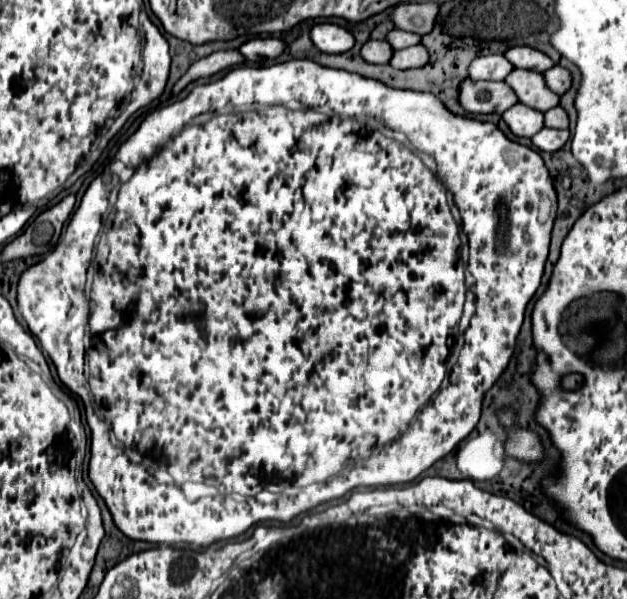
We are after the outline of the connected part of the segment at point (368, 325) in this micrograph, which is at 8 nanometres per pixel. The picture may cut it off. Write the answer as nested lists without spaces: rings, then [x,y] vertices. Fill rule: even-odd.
[[[289,60],[289,62],[283,62],[283,64],[273,64],[273,66],[267,66],[267,67],[264,67],[264,66],[252,66],[252,65],[245,65],[245,64],[243,64],[243,65],[240,65],[240,66],[239,66],[239,67],[235,67],[235,69],[232,69],[232,70],[231,70],[231,72],[227,72],[227,74],[225,74],[225,76],[223,76],[223,78],[219,78],[219,80],[215,80],[215,82],[209,82],[209,84],[199,84],[199,86],[195,86],[195,88],[193,88],[193,90],[191,90],[191,92],[189,92],[189,94],[187,94],[187,96],[185,96],[185,98],[183,98],[183,100],[179,100],[179,102],[175,102],[175,104],[170,104],[170,105],[167,105],[167,106],[160,106],[160,107],[158,107],[158,108],[156,108],[156,109],[154,109],[154,110],[152,110],[152,111],[151,111],[151,112],[149,112],[149,113],[148,113],[148,115],[146,115],[146,117],[145,117],[145,118],[144,118],[144,120],[143,120],[143,122],[142,122],[142,123],[141,123],[141,125],[140,125],[140,127],[139,127],[139,128],[138,128],[138,129],[137,129],[137,131],[136,131],[136,132],[135,132],[135,133],[134,133],[134,134],[133,134],[133,135],[132,135],[132,136],[131,136],[131,137],[130,137],[130,138],[129,138],[129,139],[128,139],[128,140],[127,140],[127,141],[125,141],[125,142],[124,142],[124,143],[123,143],[123,144],[122,144],[122,145],[121,145],[121,146],[120,146],[120,148],[119,148],[119,150],[118,150],[118,152],[117,152],[117,153],[116,153],[116,155],[115,155],[115,157],[121,157],[121,161],[124,161],[124,162],[125,162],[125,175],[127,175],[127,176],[128,176],[128,178],[129,178],[129,177],[130,177],[130,176],[131,176],[131,175],[132,175],[132,174],[133,174],[133,173],[134,173],[134,172],[135,172],[135,174],[133,174],[133,176],[131,176],[131,178],[129,178],[129,180],[127,180],[127,182],[125,182],[125,184],[123,184],[123,186],[121,186],[121,190],[119,190],[119,198],[117,198],[117,202],[115,202],[115,206],[113,206],[113,210],[111,210],[111,212],[109,212],[109,218],[107,218],[107,222],[105,222],[105,226],[103,226],[103,223],[101,223],[101,222],[103,222],[103,219],[104,219],[104,218],[103,218],[103,216],[105,216],[105,215],[106,215],[106,214],[107,214],[107,213],[108,213],[108,211],[109,211],[109,194],[111,194],[111,190],[113,190],[113,188],[115,188],[115,182],[117,182],[117,176],[113,176],[113,172],[110,172],[110,165],[111,165],[111,164],[117,164],[117,162],[119,162],[119,161],[113,161],[113,162],[112,162],[112,163],[110,163],[110,164],[109,164],[109,165],[108,165],[108,167],[107,167],[107,172],[103,172],[103,174],[101,174],[101,176],[97,176],[97,178],[95,178],[95,180],[93,180],[93,182],[91,182],[91,186],[89,186],[89,188],[87,188],[87,192],[85,192],[85,194],[83,194],[83,200],[81,200],[81,204],[79,204],[79,208],[77,208],[77,212],[75,212],[75,214],[73,214],[73,218],[71,218],[71,222],[69,222],[69,226],[67,226],[67,232],[65,232],[65,234],[63,234],[63,236],[61,236],[61,240],[59,240],[59,244],[57,244],[57,246],[55,246],[55,250],[53,250],[53,252],[51,252],[51,254],[49,254],[49,256],[45,256],[45,258],[43,258],[43,260],[41,260],[41,262],[37,262],[37,264],[35,264],[35,266],[31,266],[31,268],[27,268],[27,270],[25,270],[25,272],[23,272],[23,274],[21,274],[21,280],[19,280],[19,290],[17,290],[17,302],[19,302],[19,312],[21,312],[21,316],[23,316],[23,318],[25,318],[25,322],[27,322],[27,326],[29,326],[29,329],[28,329],[28,331],[29,331],[29,330],[31,330],[31,333],[30,333],[30,334],[31,334],[31,335],[32,335],[32,336],[33,336],[33,337],[34,337],[34,338],[35,338],[35,339],[36,339],[36,340],[38,340],[38,338],[39,338],[39,342],[41,342],[41,348],[43,348],[43,352],[45,352],[45,354],[49,354],[49,358],[51,358],[51,360],[53,360],[53,364],[55,364],[55,368],[57,368],[57,374],[59,374],[59,378],[61,378],[61,382],[63,382],[63,384],[65,384],[65,386],[67,386],[67,388],[69,388],[69,390],[73,390],[73,394],[77,394],[77,396],[79,396],[79,398],[81,398],[81,400],[83,400],[83,404],[85,404],[85,412],[87,412],[87,416],[91,416],[91,418],[89,418],[89,420],[87,420],[87,422],[89,422],[89,428],[91,428],[91,460],[89,460],[89,478],[91,478],[91,482],[93,482],[93,486],[95,486],[95,488],[97,488],[97,492],[99,492],[99,496],[101,496],[101,498],[103,498],[103,500],[105,500],[105,504],[107,504],[107,508],[109,508],[109,512],[111,512],[111,516],[113,516],[113,522],[115,522],[115,524],[117,524],[117,528],[119,528],[119,530],[121,530],[121,532],[123,532],[123,534],[125,534],[125,536],[129,536],[129,538],[133,538],[133,540],[145,540],[145,542],[153,542],[153,544],[159,544],[159,546],[177,546],[177,545],[182,545],[182,546],[189,546],[189,547],[190,547],[190,546],[192,546],[192,547],[194,547],[194,549],[195,549],[195,550],[202,550],[202,549],[204,549],[204,548],[207,548],[207,547],[208,547],[208,546],[209,546],[209,544],[213,544],[213,542],[217,542],[217,540],[229,540],[229,538],[235,538],[235,536],[239,536],[239,534],[243,534],[243,532],[245,532],[245,530],[249,530],[249,528],[251,528],[251,526],[253,526],[253,524],[257,524],[257,522],[265,522],[265,520],[281,520],[281,522],[289,522],[289,520],[291,520],[291,518],[295,518],[295,516],[297,516],[297,514],[301,514],[301,512],[305,512],[305,510],[309,510],[309,508],[315,508],[315,506],[317,506],[317,504],[323,504],[323,502],[329,502],[329,500],[337,500],[337,498],[341,498],[341,496],[345,496],[345,494],[347,494],[347,492],[349,492],[349,490],[353,490],[353,488],[357,488],[357,486],[393,486],[393,484],[405,484],[405,482],[413,482],[413,480],[415,480],[415,478],[417,478],[417,476],[419,476],[419,474],[421,474],[421,472],[425,472],[425,470],[427,470],[427,468],[429,468],[429,466],[433,466],[433,464],[435,464],[435,462],[437,462],[437,460],[439,460],[439,458],[443,458],[443,456],[445,456],[445,454],[449,454],[449,452],[451,452],[451,450],[453,450],[453,448],[455,448],[455,446],[457,446],[457,444],[459,444],[459,442],[461,442],[461,440],[465,440],[465,438],[467,438],[467,436],[469,436],[469,432],[471,432],[471,430],[473,430],[473,428],[475,428],[475,424],[477,424],[477,422],[479,422],[479,419],[480,419],[480,416],[481,416],[481,400],[483,400],[483,394],[485,394],[485,392],[487,392],[487,390],[489,390],[489,388],[491,388],[491,386],[493,386],[493,382],[495,382],[495,380],[497,380],[497,378],[499,378],[499,376],[501,376],[501,372],[503,372],[503,370],[505,370],[505,368],[507,368],[507,364],[509,364],[509,360],[511,360],[511,354],[513,354],[513,348],[515,348],[515,340],[517,340],[517,334],[519,334],[519,330],[521,330],[521,324],[523,324],[523,316],[525,316],[525,308],[527,308],[527,304],[529,304],[529,300],[531,300],[531,298],[533,298],[533,296],[535,296],[535,292],[537,292],[537,288],[539,288],[539,284],[541,284],[541,279],[542,279],[542,276],[543,276],[543,273],[544,273],[544,266],[545,266],[545,263],[546,263],[546,260],[547,260],[547,257],[548,257],[548,254],[549,254],[549,247],[550,247],[550,241],[551,241],[551,231],[552,231],[552,229],[553,229],[553,226],[554,226],[554,221],[555,221],[555,218],[556,218],[556,214],[557,214],[557,208],[558,208],[558,202],[557,202],[557,194],[556,194],[556,191],[555,191],[555,188],[554,188],[554,186],[553,186],[553,182],[551,182],[551,176],[549,176],[549,172],[547,172],[547,166],[545,166],[545,162],[543,162],[543,158],[541,158],[541,156],[539,156],[539,154],[537,154],[537,152],[535,152],[535,150],[533,150],[533,148],[527,148],[527,146],[521,146],[521,144],[517,144],[517,142],[511,142],[511,140],[509,140],[509,138],[505,138],[505,134],[503,134],[503,132],[501,132],[501,130],[499,130],[499,128],[497,128],[497,126],[495,126],[495,124],[493,124],[493,122],[479,122],[479,120],[471,120],[471,118],[461,118],[461,116],[455,116],[455,114],[451,114],[451,112],[449,112],[449,110],[447,110],[447,108],[445,108],[445,106],[443,106],[443,104],[441,104],[441,102],[439,102],[439,100],[437,100],[437,98],[435,98],[435,96],[431,96],[431,94],[421,94],[421,92],[413,92],[413,90],[395,90],[395,88],[389,88],[389,86],[385,86],[385,84],[383,84],[383,82],[377,82],[377,80],[371,80],[371,78],[363,78],[363,76],[359,76],[359,74],[351,74],[351,72],[347,72],[347,70],[335,70],[335,68],[325,68],[325,66],[319,66],[319,64],[317,64],[317,62],[313,62],[313,60]],[[291,100],[297,100],[297,102],[299,102],[299,104],[303,104],[303,108],[313,108],[313,110],[287,110],[287,108],[285,108],[285,106],[283,106],[283,104],[287,104],[287,102],[291,102]],[[421,154],[429,154],[429,156],[433,156],[433,158],[435,158],[435,162],[437,162],[437,174],[439,174],[439,180],[441,180],[441,182],[443,182],[443,184],[439,184],[439,180],[437,180],[437,178],[435,178],[435,176],[433,176],[433,172],[431,172],[431,170],[429,170],[429,168],[425,168],[425,166],[423,166],[423,162],[421,162],[421,157],[420,157],[420,155],[421,155]],[[443,186],[447,186],[447,190],[449,190],[449,192],[453,192],[453,198],[455,198],[455,204],[457,204],[457,208],[459,208],[459,214],[461,214],[461,226],[463,226],[463,232],[465,232],[465,234],[467,234],[467,238],[469,238],[469,272],[471,272],[471,274],[473,274],[473,278],[475,278],[475,284],[473,284],[473,294],[475,294],[475,296],[477,296],[477,310],[475,310],[475,314],[473,314],[473,318],[471,318],[471,324],[469,324],[469,328],[467,328],[467,330],[465,330],[465,334],[463,334],[463,340],[465,340],[465,342],[463,342],[463,348],[461,348],[461,354],[459,354],[459,358],[457,358],[457,364],[455,364],[455,366],[453,366],[453,370],[451,370],[451,374],[449,374],[449,384],[447,384],[447,386],[445,386],[445,388],[441,388],[441,390],[440,390],[440,387],[441,387],[441,384],[442,384],[442,382],[443,382],[443,380],[444,380],[444,379],[445,379],[445,377],[446,377],[446,376],[447,376],[447,368],[446,368],[446,365],[445,365],[445,364],[447,364],[447,358],[449,358],[449,354],[451,354],[451,348],[453,348],[453,334],[455,334],[455,336],[457,336],[457,326],[459,326],[459,318],[461,318],[461,312],[463,312],[463,305],[464,305],[464,302],[465,302],[465,267],[464,267],[464,266],[463,266],[463,263],[462,263],[462,262],[461,262],[461,260],[460,260],[460,259],[459,259],[459,257],[458,257],[458,256],[457,256],[457,254],[458,254],[458,252],[459,252],[459,248],[460,248],[460,246],[461,246],[461,241],[460,241],[460,237],[459,237],[459,231],[460,231],[460,226],[459,226],[459,224],[458,224],[458,223],[457,223],[457,221],[456,221],[456,220],[455,220],[455,219],[454,219],[454,217],[453,217],[453,215],[452,215],[452,213],[451,213],[451,210],[449,210],[449,206],[447,206],[447,198],[445,198],[445,188],[443,188]],[[102,226],[103,226],[103,234],[101,234],[101,240],[99,240],[99,246],[97,246],[97,256],[95,256],[95,268],[97,268],[97,274],[95,274],[95,280],[93,280],[93,290],[91,290],[91,318],[89,318],[89,300],[87,300],[87,298],[85,298],[85,294],[83,294],[83,290],[85,290],[85,276],[87,276],[87,272],[88,272],[88,268],[89,268],[89,266],[90,266],[90,264],[89,264],[89,263],[91,263],[91,261],[92,261],[92,259],[93,259],[93,255],[94,255],[94,252],[95,252],[95,248],[96,248],[96,243],[97,243],[97,239],[95,239],[95,238],[97,238],[97,235],[98,235],[98,234],[99,234],[99,232],[100,232],[100,230],[101,230],[101,228],[102,228]],[[87,320],[89,320],[89,328],[91,328],[91,340],[93,340],[93,342],[109,342],[109,346],[107,346],[107,348],[95,348],[95,351],[94,351],[94,352],[93,352],[93,353],[92,353],[92,354],[91,354],[91,356],[89,356],[89,386],[91,386],[91,392],[93,392],[93,396],[95,396],[95,400],[97,400],[97,402],[99,402],[99,404],[101,404],[101,408],[103,408],[103,416],[105,416],[105,422],[107,422],[107,424],[109,424],[109,426],[111,426],[111,429],[110,429],[110,427],[109,427],[109,426],[108,426],[108,425],[107,425],[107,424],[103,424],[103,420],[99,420],[99,418],[97,418],[97,416],[93,416],[93,414],[97,414],[97,412],[95,412],[95,408],[93,408],[93,404],[91,404],[91,398],[89,398],[89,392],[87,392],[87,380],[85,380],[85,376],[84,376],[84,368],[85,368],[85,364],[86,364],[86,345],[85,345],[85,343],[84,343],[84,339],[83,339],[83,337],[84,337],[84,334],[85,334],[85,331],[86,331],[86,330],[87,330]],[[111,430],[113,430],[113,432],[115,432],[115,436],[117,436],[117,438],[119,438],[119,440],[121,440],[121,442],[123,442],[123,444],[125,444],[125,446],[127,446],[127,448],[135,448],[135,450],[139,450],[139,452],[141,452],[141,454],[143,454],[143,456],[147,456],[147,454],[151,454],[151,456],[153,456],[153,460],[155,460],[155,462],[157,462],[157,465],[158,465],[158,467],[159,467],[159,469],[158,469],[158,470],[148,470],[148,468],[147,468],[147,466],[146,466],[146,467],[145,467],[145,464],[143,464],[143,459],[144,459],[144,457],[143,457],[143,458],[142,458],[142,462],[141,462],[141,463],[140,463],[140,464],[136,464],[136,463],[135,463],[135,464],[133,464],[133,462],[131,462],[131,460],[130,460],[130,459],[129,459],[129,456],[128,456],[128,455],[127,455],[127,453],[126,453],[126,454],[125,454],[125,452],[133,452],[133,449],[127,449],[127,448],[125,448],[125,447],[124,447],[124,446],[123,446],[123,445],[122,445],[122,443],[121,443],[121,442],[120,442],[120,441],[118,441],[118,442],[119,442],[119,444],[121,444],[121,446],[118,446],[118,445],[115,445],[115,444],[114,444],[114,443],[113,443],[113,442],[112,442],[112,441],[111,441],[111,438],[110,438],[110,435],[111,435],[111,433],[112,433],[112,431],[111,431]],[[337,469],[339,469],[339,476],[335,476],[335,480],[327,480],[327,474],[335,474],[335,472],[337,472]]]

